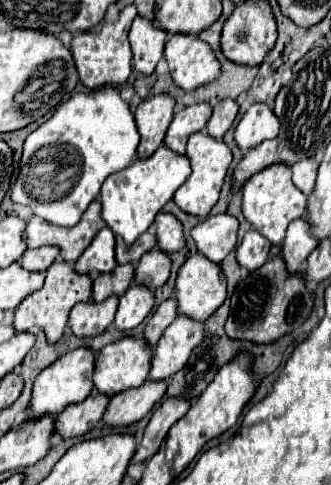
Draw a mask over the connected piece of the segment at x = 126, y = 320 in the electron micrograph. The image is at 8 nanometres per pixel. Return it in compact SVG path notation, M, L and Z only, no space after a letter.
M133 284L119 298L115 326L119 330L131 330L139 326L145 320L145 316L151 312L153 304L155 304L153 292L147 292L147 288L139 288L139 284Z

